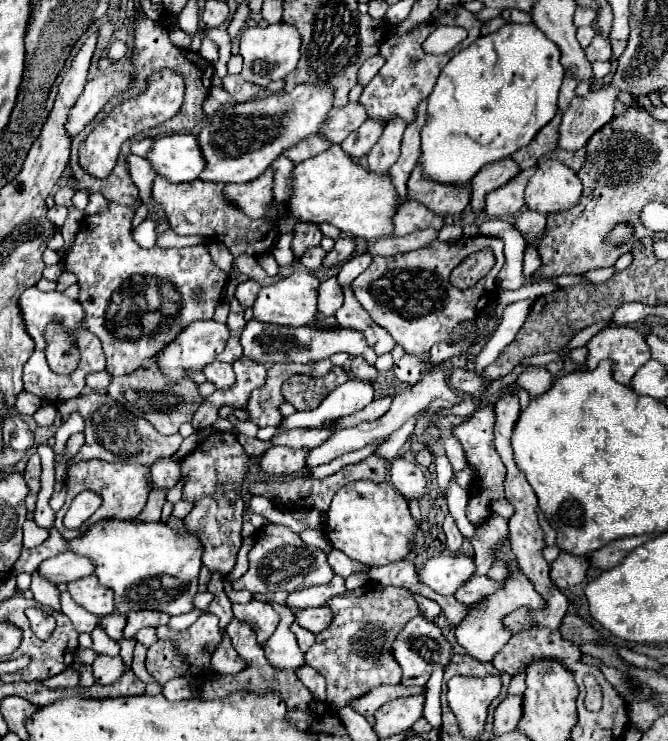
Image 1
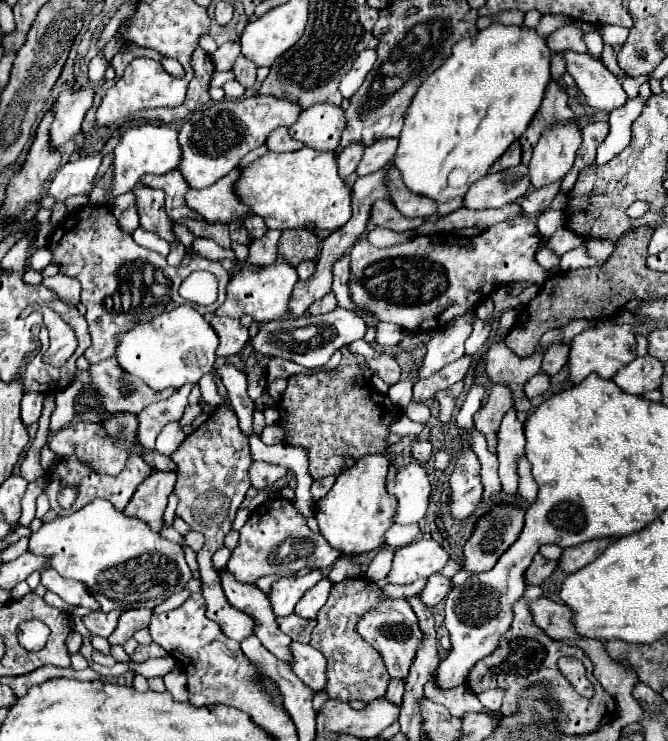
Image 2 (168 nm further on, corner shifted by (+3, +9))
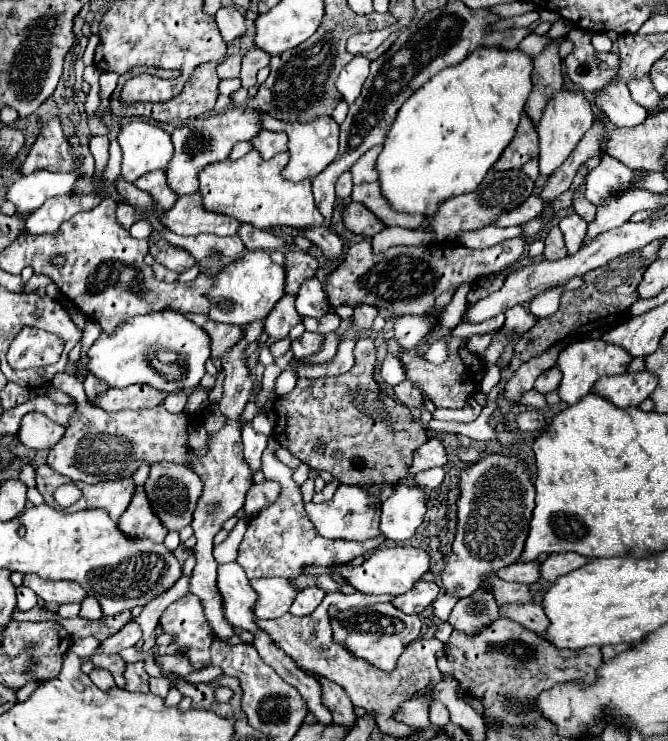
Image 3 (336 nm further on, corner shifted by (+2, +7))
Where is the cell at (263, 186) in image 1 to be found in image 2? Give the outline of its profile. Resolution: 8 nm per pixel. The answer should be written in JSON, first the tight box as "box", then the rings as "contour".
{"box":[185,169,247,223],"contour":[[[233,169],[229,175],[225,175],[211,187],[189,189],[185,201],[207,223],[231,223],[231,219],[243,217],[247,213],[247,207],[243,207],[243,203],[233,191],[235,179],[237,169]]]}

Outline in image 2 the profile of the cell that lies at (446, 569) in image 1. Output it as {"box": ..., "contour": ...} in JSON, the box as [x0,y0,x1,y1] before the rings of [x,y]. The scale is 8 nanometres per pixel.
{"box":[387,539,449,585],"contour":[[[419,539],[415,543],[395,549],[393,567],[387,579],[393,585],[407,585],[421,577],[427,579],[429,575],[443,569],[447,561],[449,561],[449,555],[437,541]]]}

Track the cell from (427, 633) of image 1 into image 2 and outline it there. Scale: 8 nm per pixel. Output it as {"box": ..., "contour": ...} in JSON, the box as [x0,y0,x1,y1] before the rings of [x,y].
{"box":[357,599,421,679],"contour":[[[385,599],[373,611],[365,613],[357,623],[357,633],[365,639],[375,651],[381,653],[385,669],[391,677],[405,679],[409,673],[409,665],[413,663],[413,655],[421,643],[421,631],[417,623],[417,615],[413,613],[407,599]]]}

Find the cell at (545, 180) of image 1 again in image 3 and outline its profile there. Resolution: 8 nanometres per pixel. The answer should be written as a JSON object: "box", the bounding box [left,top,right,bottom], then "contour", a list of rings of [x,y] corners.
{"box":[538,91,594,177],"contour":[[[562,91],[550,105],[546,105],[546,113],[542,115],[542,121],[538,123],[538,135],[540,135],[540,175],[550,177],[574,151],[578,141],[584,137],[584,133],[594,123],[594,111],[590,103],[586,101],[582,91]]]}

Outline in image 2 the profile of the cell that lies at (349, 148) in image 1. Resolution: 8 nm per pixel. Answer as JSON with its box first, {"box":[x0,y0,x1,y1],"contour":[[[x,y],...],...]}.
{"box":[337,143,363,179],"contour":[[[357,143],[343,149],[343,153],[337,159],[337,167],[339,167],[341,179],[347,179],[357,169],[357,163],[361,161],[361,155],[363,155],[363,147],[357,145]]]}

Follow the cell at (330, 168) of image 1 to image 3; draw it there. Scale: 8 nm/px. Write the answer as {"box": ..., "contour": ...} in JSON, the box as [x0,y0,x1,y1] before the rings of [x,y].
{"box":[198,151,324,229],"contour":[[[250,151],[238,161],[222,161],[208,165],[198,175],[202,203],[206,209],[230,215],[240,223],[250,223],[258,229],[270,227],[294,227],[294,229],[310,229],[322,227],[324,215],[318,211],[312,197],[312,181],[292,183],[282,177],[282,169],[288,165],[290,153],[278,153],[270,161],[262,159],[258,151]]]}

